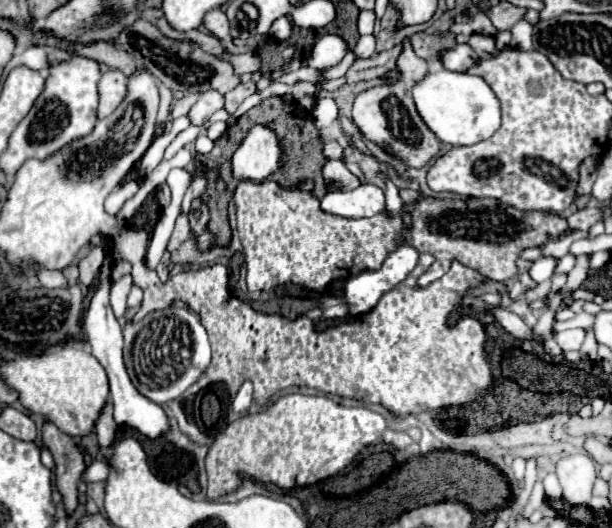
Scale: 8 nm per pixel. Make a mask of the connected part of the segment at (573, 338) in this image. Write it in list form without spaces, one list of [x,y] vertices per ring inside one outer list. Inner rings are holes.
[[[567,329],[567,331],[559,331],[555,335],[555,341],[561,345],[563,351],[569,351],[569,349],[579,349],[581,343],[585,339],[585,331],[583,329]]]

